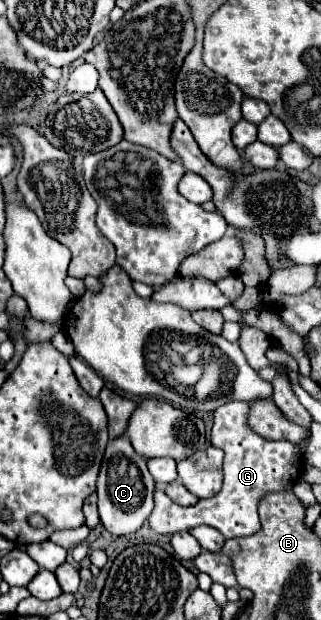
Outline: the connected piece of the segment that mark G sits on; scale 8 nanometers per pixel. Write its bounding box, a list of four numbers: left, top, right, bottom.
[148,403,300,539]

